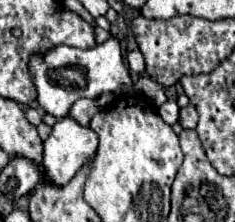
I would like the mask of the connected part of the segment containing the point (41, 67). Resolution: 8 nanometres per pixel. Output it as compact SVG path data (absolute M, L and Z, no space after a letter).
M110 37L102 45L90 49L58 45L46 53L34 53L30 55L28 69L38 93L38 105L56 119L66 117L74 101L78 101L80 97L98 97L102 93L114 93L116 97L124 97L128 93L134 93L130 73L122 59L120 41L116 37Z

